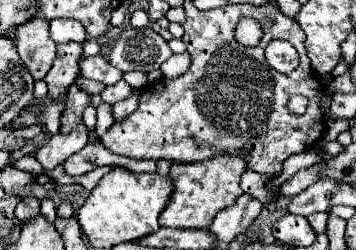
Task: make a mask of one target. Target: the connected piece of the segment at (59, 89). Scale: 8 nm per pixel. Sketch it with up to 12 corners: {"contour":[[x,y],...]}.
{"contour":[[57,44],[43,78],[55,102],[79,76],[81,44]]}

